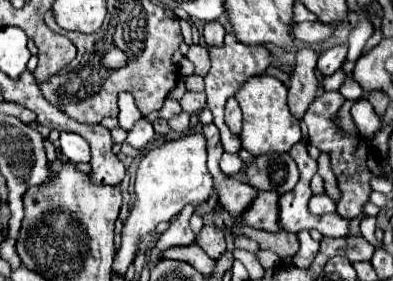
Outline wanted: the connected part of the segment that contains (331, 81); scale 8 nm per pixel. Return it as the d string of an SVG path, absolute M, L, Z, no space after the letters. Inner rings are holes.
M340 68L333 75L327 76L322 81L322 87L327 91L337 91L342 86L347 75Z

